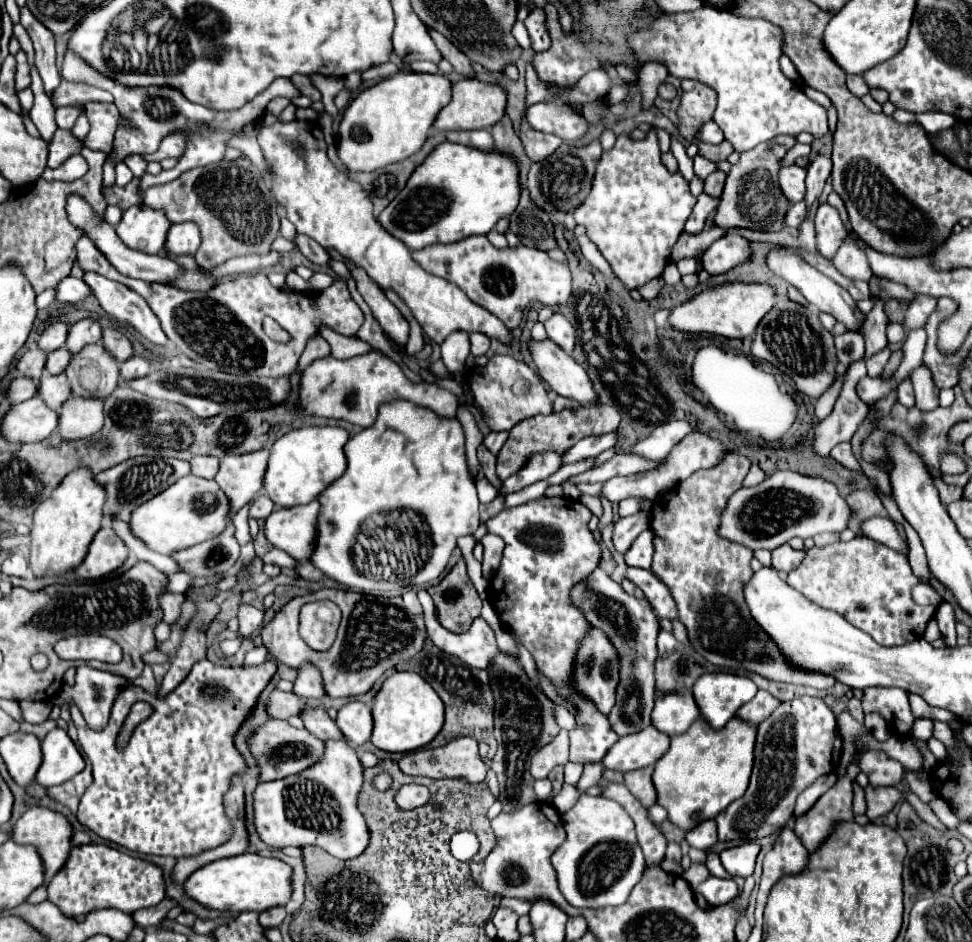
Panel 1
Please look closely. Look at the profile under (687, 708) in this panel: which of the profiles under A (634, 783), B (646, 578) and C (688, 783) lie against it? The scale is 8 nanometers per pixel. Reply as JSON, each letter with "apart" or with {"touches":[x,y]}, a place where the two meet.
{"A":"apart","B":"apart","C":{"touches":[687,728]}}

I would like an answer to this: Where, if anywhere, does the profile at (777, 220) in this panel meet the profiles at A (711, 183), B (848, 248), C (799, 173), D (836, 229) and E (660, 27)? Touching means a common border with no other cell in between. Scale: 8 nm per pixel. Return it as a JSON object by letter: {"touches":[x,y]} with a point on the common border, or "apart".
{"A":{"touches":[722,185]},"B":"apart","C":{"touches":[781,188]},"D":"apart","E":{"touches":[767,141]}}

